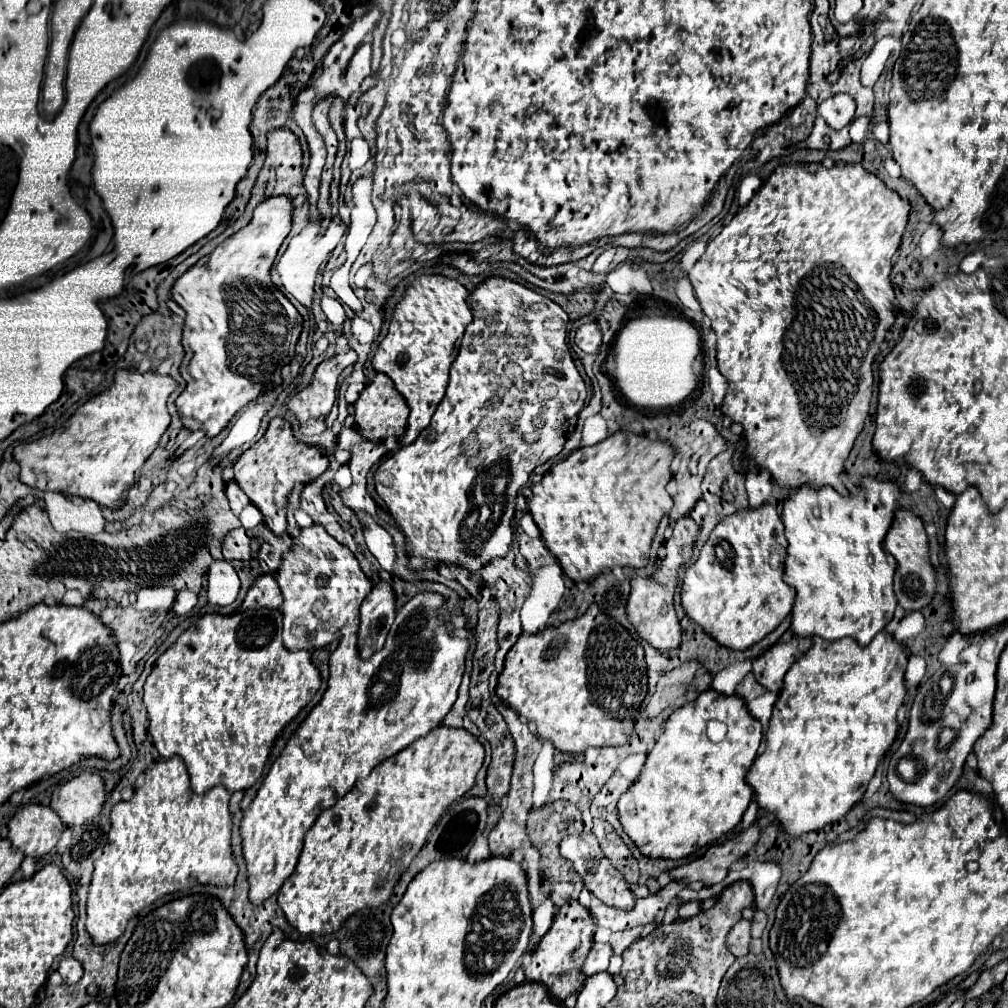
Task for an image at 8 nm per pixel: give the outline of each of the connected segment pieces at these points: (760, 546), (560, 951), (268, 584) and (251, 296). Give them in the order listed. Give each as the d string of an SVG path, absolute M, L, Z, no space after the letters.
M760 505L756 509L742 509L728 517L724 517L716 529L710 533L710 539L700 551L696 563L686 569L682 581L682 605L698 625L704 627L720 645L730 649L748 649L760 639L764 639L770 631L774 631L782 619L792 611L794 605L794 587L786 585L782 579L782 565L772 567L770 555L780 553L786 557L786 527L782 525L782 517L778 515L776 507Z
M576 899L566 901L566 905L556 911L552 927L534 949L532 961L526 967L526 981L536 981L544 985L558 1001L564 1001L566 997L582 989L586 979L582 977L582 965L586 961L586 953L590 953L594 945L594 927L594 917L590 917L590 911L586 907L582 907Z
M272 573L260 575L254 585L250 587L242 609L254 609L254 607L268 607L268 609L278 609L282 605L282 591L278 589L278 581Z
M278 195L262 201L244 229L218 245L210 255L202 257L172 285L174 301L186 311L182 337L184 361L180 365L186 389L176 399L176 407L188 431L204 431L206 437L216 437L242 407L256 401L264 389L272 391L282 383L282 367L286 367L294 357L294 347L302 331L302 317L298 309L272 285L270 267L282 241L290 233L290 217L290 197Z

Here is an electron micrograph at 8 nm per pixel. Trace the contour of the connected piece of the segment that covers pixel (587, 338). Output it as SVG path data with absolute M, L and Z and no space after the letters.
M586 323L576 331L576 339L574 343L584 351L584 353L596 353L600 349L602 343L602 333L598 329L598 325L594 323Z

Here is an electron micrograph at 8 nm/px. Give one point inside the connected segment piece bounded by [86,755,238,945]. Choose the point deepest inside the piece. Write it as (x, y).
(166, 838)

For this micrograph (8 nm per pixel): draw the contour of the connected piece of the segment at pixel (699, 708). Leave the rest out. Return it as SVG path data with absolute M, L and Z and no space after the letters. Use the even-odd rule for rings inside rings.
M708 689L706 693L700 693L698 699L676 709L668 717L664 733L656 741L654 749L648 753L640 777L618 801L620 823L628 833L628 837L638 845L638 849L646 857L682 859L734 831L740 825L744 811L752 801L752 787L746 783L746 775L758 755L760 743L762 743L762 725L758 719L750 715L744 699L738 695L722 695L714 689ZM710 719L718 719L728 725L724 741L712 743L706 737L706 723Z

